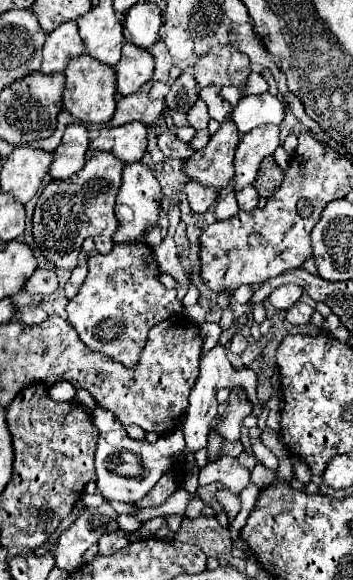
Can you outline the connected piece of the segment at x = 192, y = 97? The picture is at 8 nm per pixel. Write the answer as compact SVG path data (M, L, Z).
M183 70L183 74L173 82L169 94L165 96L167 110L189 112L197 102L197 82L193 78L193 70Z

